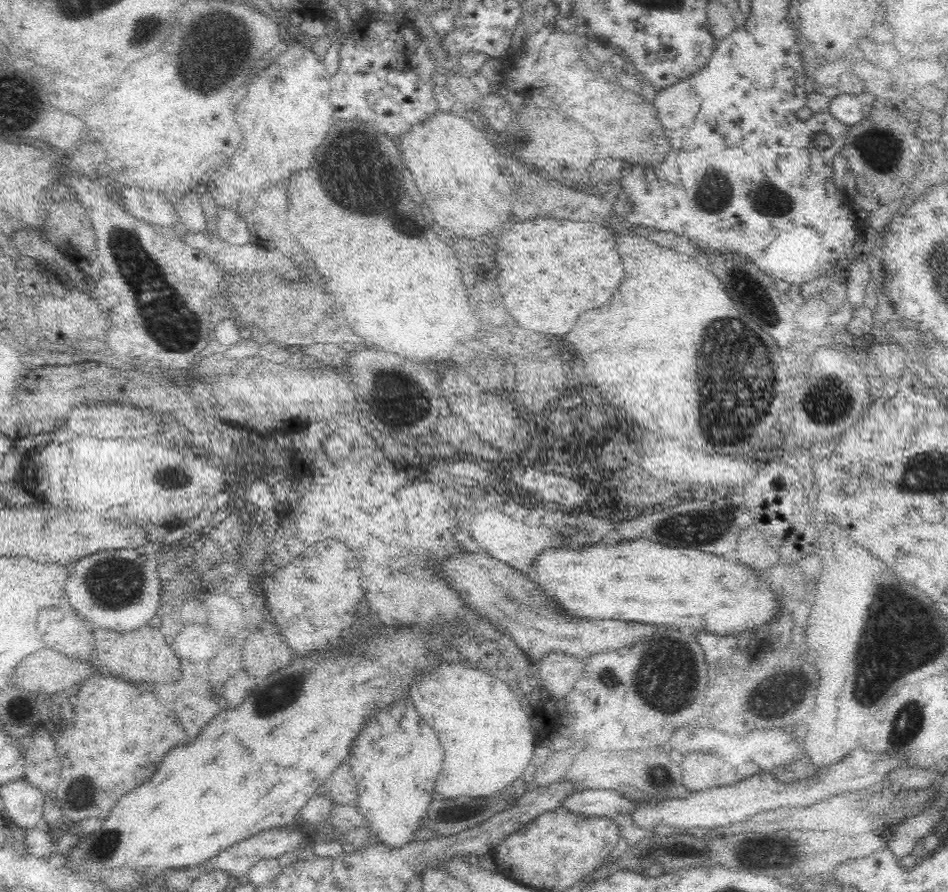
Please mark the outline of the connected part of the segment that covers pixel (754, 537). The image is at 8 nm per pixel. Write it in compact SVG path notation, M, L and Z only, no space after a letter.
M756 526L746 527L738 536L736 559L757 570L782 564L776 549L766 541L765 535Z

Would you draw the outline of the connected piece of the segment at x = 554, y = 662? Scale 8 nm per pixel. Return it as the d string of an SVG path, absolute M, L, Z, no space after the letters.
M548 652L540 660L540 676L548 692L558 700L570 693L579 679L586 660L560 652Z

